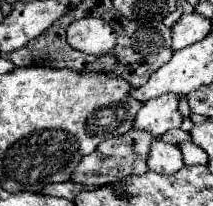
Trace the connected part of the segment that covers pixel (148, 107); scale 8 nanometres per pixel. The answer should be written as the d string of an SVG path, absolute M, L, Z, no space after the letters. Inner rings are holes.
M162 95L158 99L150 99L142 105L136 113L134 131L146 131L154 137L164 135L168 129L180 127L182 115L178 111L178 97L176 95Z

